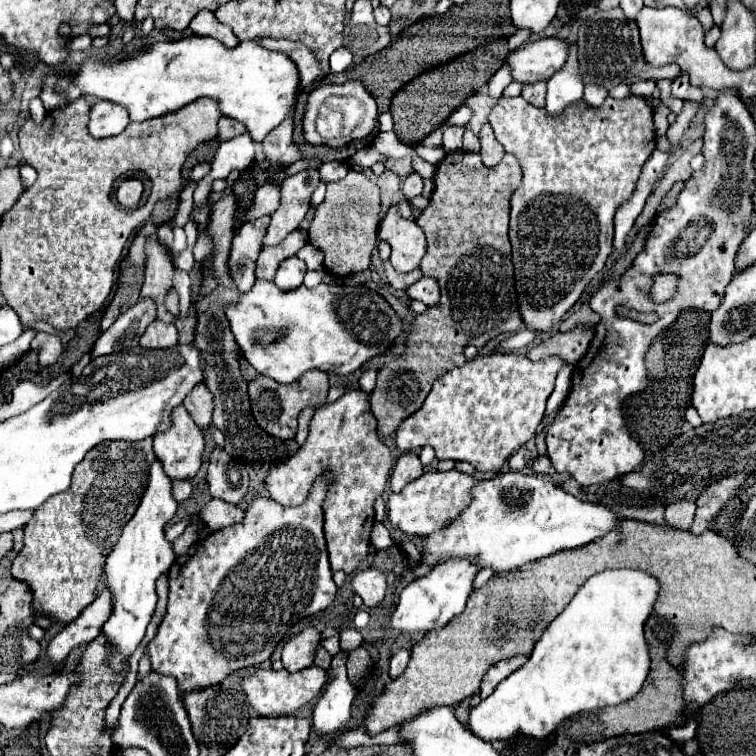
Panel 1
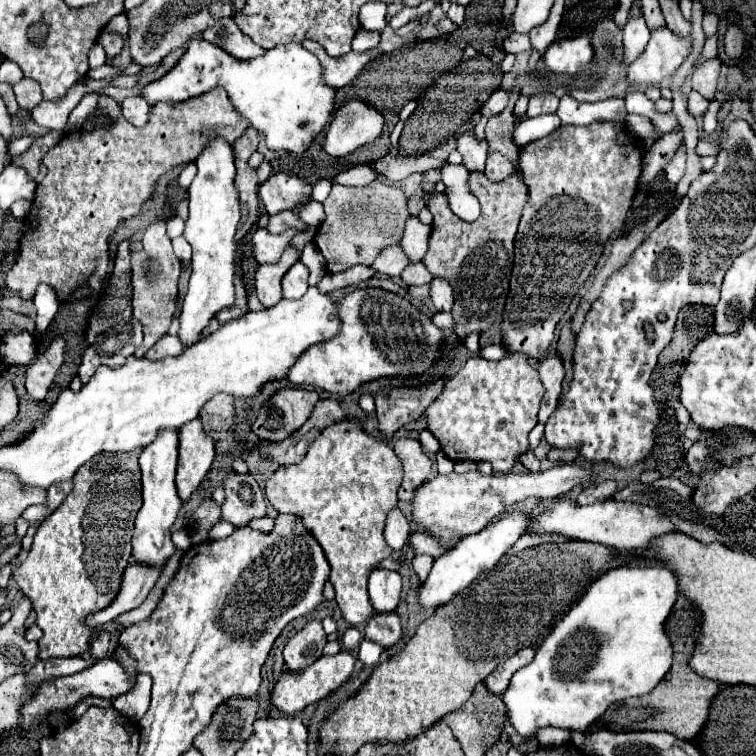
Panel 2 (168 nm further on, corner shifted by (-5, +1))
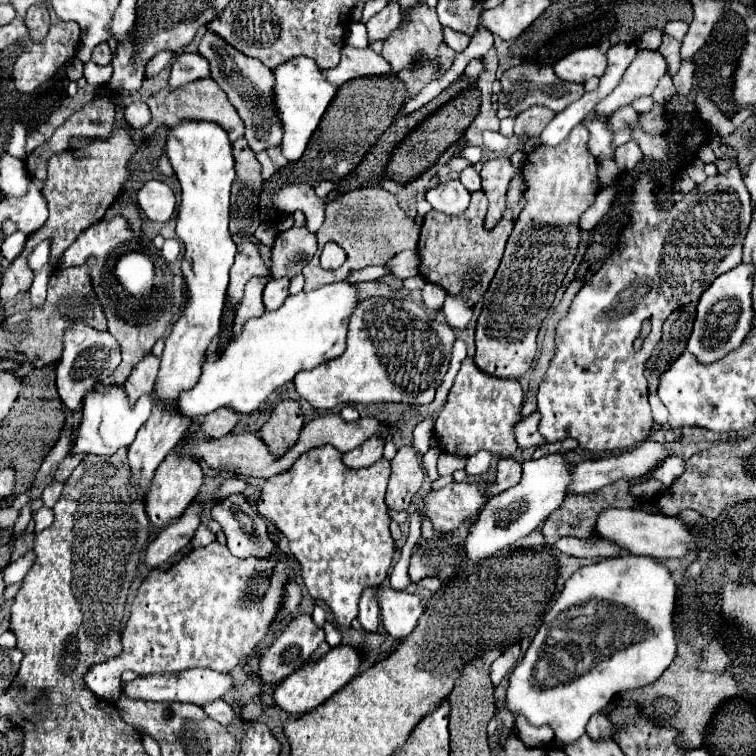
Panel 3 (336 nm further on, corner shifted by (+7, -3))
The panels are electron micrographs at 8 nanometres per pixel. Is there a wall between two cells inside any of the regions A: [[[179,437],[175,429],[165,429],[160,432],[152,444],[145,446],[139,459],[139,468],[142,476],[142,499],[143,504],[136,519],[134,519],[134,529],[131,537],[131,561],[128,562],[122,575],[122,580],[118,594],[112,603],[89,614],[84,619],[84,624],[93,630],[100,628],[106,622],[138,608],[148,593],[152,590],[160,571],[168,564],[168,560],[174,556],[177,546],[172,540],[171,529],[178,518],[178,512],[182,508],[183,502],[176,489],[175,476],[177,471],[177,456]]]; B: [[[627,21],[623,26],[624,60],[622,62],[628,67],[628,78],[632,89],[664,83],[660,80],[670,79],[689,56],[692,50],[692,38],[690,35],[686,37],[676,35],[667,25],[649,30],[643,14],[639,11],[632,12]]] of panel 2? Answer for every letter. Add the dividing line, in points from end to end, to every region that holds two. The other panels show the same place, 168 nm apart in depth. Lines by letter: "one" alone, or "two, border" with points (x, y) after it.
A: two, border (131, 561), (146, 565), (161, 569)
B: two, border (651, 31), (643, 50), (626, 65)

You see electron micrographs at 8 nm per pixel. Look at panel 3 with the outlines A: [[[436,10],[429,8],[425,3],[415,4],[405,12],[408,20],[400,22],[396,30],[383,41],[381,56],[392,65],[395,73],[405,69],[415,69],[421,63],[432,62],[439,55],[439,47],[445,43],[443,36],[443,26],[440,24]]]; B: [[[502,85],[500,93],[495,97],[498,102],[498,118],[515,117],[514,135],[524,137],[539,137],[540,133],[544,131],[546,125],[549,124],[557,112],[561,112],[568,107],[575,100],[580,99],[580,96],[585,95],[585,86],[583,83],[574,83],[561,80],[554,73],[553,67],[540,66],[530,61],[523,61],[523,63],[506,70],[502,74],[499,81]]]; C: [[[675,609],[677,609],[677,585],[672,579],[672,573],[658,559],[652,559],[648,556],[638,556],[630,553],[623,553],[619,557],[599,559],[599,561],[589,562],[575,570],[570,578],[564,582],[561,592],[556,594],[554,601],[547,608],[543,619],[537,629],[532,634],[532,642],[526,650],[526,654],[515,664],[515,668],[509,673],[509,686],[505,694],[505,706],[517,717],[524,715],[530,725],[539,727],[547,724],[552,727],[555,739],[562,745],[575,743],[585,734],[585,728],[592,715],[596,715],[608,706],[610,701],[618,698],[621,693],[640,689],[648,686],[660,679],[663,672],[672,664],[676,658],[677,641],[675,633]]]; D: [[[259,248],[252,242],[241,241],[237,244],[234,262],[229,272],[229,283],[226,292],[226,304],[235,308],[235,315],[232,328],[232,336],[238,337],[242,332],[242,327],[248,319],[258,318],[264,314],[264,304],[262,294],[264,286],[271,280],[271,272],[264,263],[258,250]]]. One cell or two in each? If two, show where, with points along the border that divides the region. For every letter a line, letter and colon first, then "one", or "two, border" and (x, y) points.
A: one
B: two, border (556, 112), (549, 107), (532, 104), (514, 116)
C: one
D: two, border (269, 276), (253, 277), (244, 286), (242, 297), (236, 309)

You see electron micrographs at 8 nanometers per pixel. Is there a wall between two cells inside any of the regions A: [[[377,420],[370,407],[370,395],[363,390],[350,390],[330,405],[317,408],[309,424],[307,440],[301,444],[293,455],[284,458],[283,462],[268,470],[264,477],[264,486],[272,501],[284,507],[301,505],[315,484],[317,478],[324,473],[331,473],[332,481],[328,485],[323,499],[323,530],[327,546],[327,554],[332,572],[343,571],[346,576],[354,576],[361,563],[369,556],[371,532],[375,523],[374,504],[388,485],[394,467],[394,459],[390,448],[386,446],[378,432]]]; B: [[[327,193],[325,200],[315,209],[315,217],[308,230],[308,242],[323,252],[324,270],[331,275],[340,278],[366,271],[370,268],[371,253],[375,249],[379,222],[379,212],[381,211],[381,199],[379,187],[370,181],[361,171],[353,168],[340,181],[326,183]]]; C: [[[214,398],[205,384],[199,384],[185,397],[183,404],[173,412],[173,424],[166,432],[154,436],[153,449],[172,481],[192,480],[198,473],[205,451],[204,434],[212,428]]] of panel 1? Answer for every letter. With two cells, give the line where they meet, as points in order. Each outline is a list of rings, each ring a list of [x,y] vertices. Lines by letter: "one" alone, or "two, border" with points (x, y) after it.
A: one
B: one
C: two, border (181, 404), (192, 420), (205, 432)

